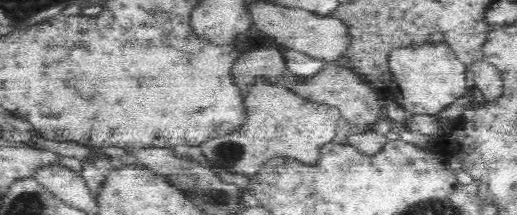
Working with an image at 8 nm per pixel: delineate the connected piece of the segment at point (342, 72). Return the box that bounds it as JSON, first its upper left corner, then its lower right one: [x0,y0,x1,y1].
[293,63,384,143]

